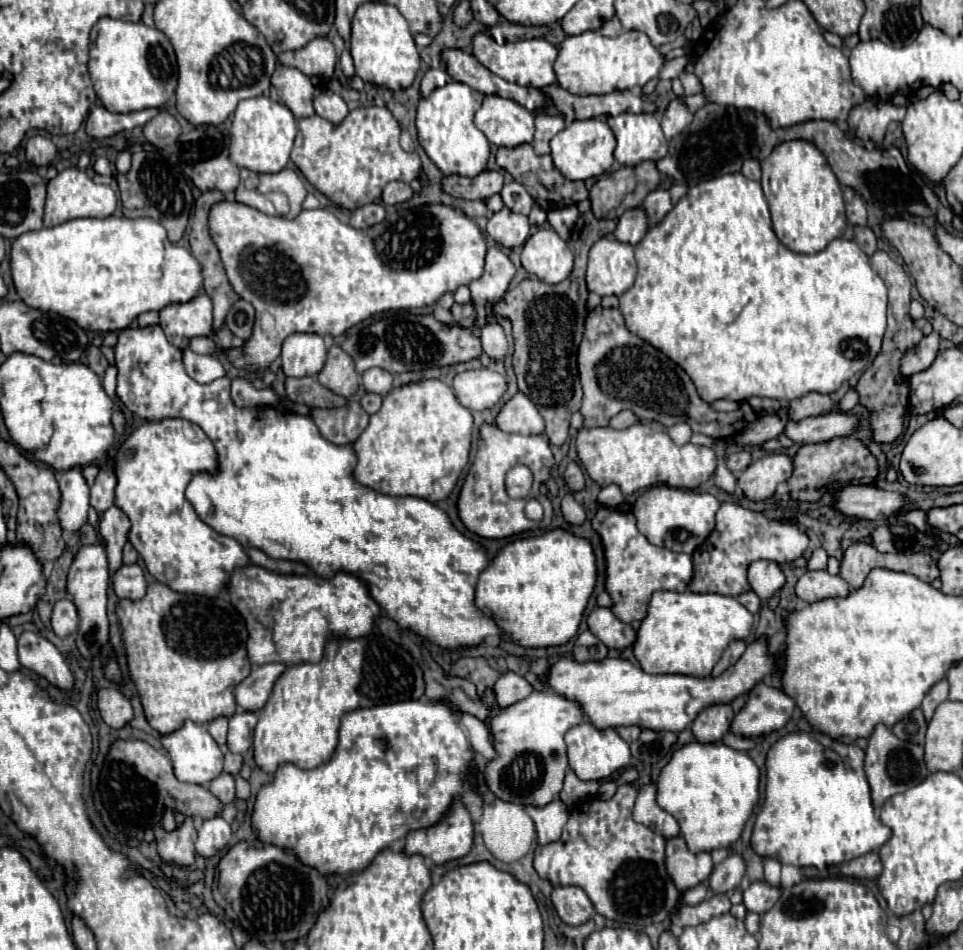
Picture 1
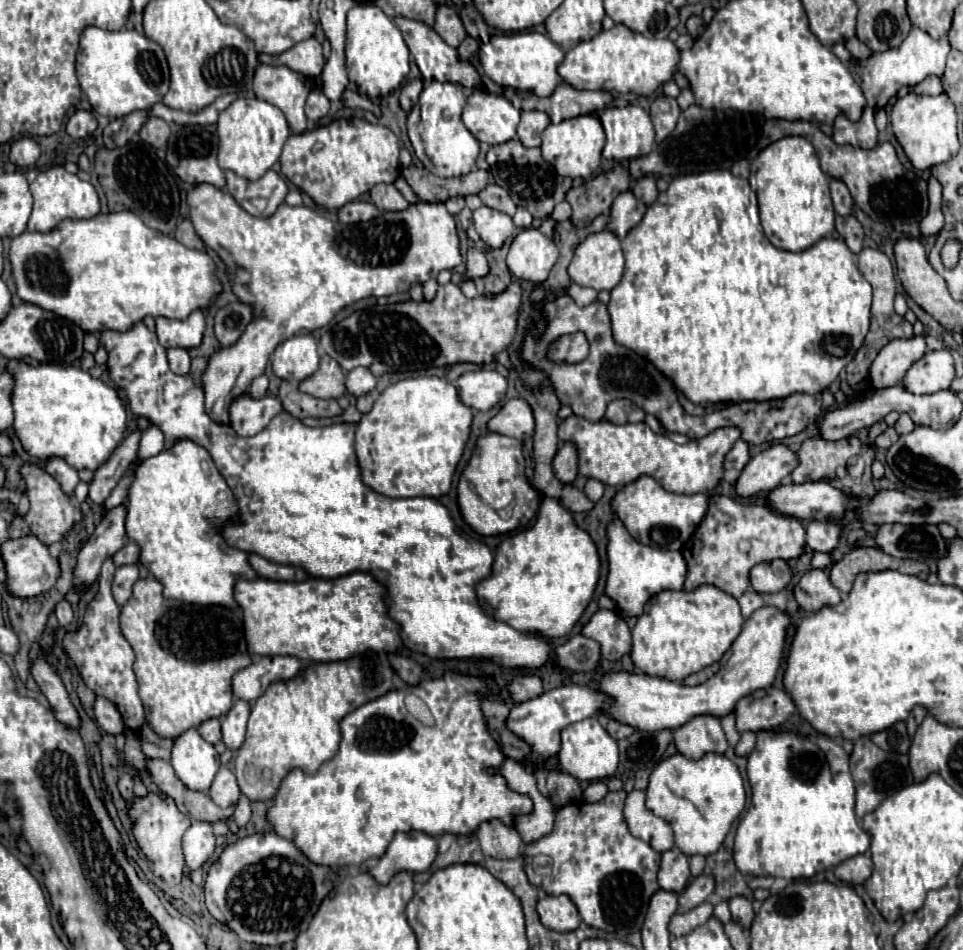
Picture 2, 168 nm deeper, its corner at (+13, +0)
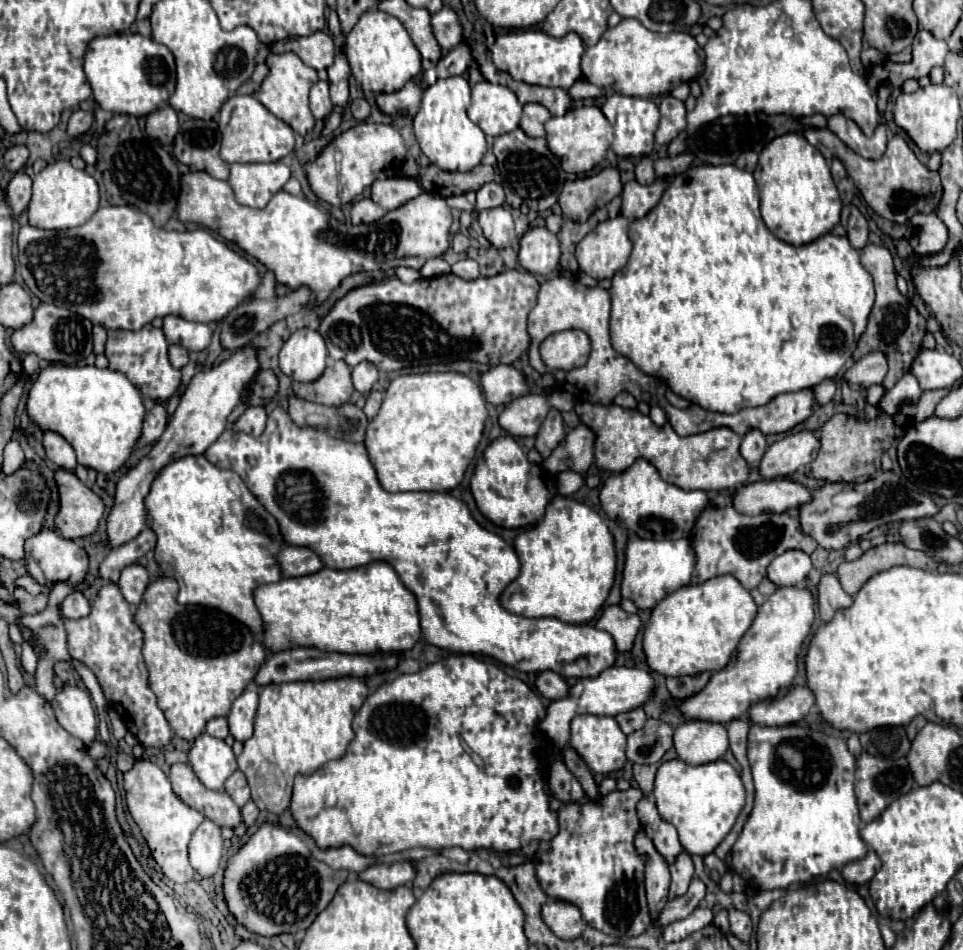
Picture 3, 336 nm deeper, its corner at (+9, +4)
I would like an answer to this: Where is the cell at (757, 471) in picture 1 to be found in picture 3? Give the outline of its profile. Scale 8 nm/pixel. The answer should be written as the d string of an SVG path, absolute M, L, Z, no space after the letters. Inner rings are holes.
M798 432L774 442L760 460L762 478L790 476L816 458L820 442L814 432Z

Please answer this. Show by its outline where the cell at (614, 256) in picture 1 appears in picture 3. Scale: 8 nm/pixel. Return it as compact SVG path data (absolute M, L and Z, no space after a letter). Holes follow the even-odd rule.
M624 216L600 222L576 246L576 260L580 270L596 280L612 278L618 270L622 270L632 250L626 230L628 220L624 220Z

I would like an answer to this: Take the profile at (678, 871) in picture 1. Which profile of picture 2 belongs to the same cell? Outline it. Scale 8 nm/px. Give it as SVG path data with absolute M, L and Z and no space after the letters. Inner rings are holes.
M668 850L662 854L662 864L658 872L658 884L662 890L668 892L682 892L686 880L690 878L688 858L678 850Z

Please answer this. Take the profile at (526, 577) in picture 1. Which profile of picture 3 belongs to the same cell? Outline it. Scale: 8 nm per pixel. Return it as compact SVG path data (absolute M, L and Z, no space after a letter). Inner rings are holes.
M556 496L544 518L516 536L520 574L500 596L502 608L526 618L552 616L566 624L592 620L604 604L616 572L616 552L606 522L586 504Z

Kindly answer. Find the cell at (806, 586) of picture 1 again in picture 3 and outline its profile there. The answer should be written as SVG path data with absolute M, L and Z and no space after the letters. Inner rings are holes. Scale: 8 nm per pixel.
M824 574L816 586L818 590L818 614L824 622L832 620L834 612L852 604L852 596L846 594L834 574Z

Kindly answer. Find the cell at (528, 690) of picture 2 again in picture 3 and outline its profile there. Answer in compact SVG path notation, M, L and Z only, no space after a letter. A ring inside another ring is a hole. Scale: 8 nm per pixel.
M540 672L536 676L534 686L548 700L558 700L560 696L566 696L568 694L566 680L560 674L556 674L556 672Z

